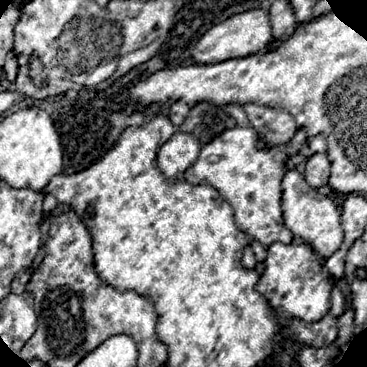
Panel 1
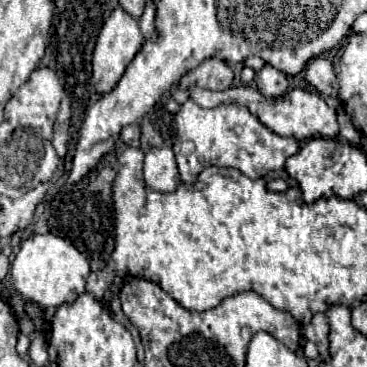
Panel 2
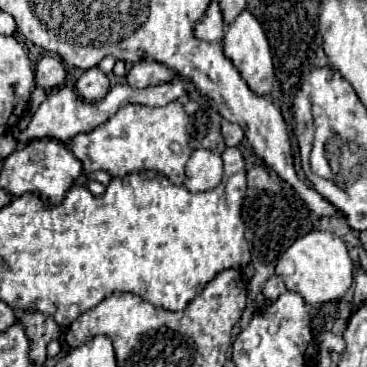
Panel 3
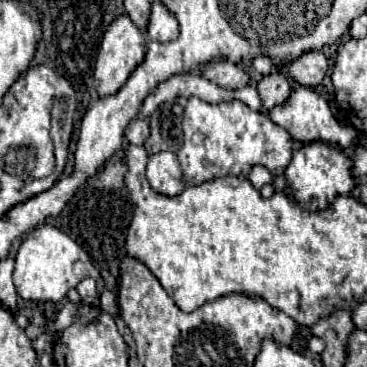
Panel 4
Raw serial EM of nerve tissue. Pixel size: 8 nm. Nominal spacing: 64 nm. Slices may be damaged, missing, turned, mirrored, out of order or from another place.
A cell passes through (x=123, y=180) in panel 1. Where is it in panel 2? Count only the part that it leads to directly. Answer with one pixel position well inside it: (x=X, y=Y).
(x=225, y=235)

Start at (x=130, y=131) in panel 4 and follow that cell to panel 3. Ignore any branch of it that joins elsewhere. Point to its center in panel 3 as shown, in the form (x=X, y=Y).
(x=232, y=135)

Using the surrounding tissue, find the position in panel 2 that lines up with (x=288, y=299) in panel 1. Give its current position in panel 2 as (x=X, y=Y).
(x=339, y=188)

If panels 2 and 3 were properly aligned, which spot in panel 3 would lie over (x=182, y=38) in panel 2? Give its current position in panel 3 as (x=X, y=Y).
(x=184, y=38)

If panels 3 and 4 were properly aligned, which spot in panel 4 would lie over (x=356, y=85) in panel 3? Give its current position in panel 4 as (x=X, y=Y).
(x=10, y=85)

